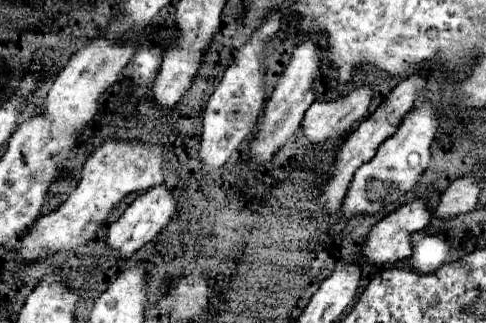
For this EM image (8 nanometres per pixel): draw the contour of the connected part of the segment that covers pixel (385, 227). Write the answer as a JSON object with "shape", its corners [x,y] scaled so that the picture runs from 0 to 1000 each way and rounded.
{"shape":[[[856,616],[856,622],[844,622],[835,635],[827,635],[819,653],[802,659],[798,672],[790,672],[786,684],[778,684],[765,715],[757,721],[741,783],[749,789],[749,808],[757,820],[802,820],[802,814],[815,814],[815,808],[827,808],[827,802],[840,802],[848,789],[848,771],[844,771],[844,734],[848,721],[856,715],[868,715],[877,697],[885,690],[885,647],[877,635],[872,616]]]}

